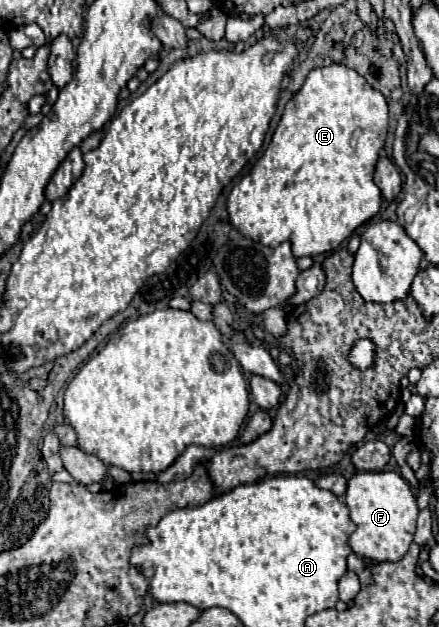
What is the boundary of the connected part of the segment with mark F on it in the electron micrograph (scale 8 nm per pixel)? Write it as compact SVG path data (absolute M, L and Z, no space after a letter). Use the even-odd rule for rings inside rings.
M360 471L348 481L344 501L350 507L350 519L356 523L356 531L348 541L356 555L382 563L400 561L408 553L420 511L408 481L404 481L394 471Z

